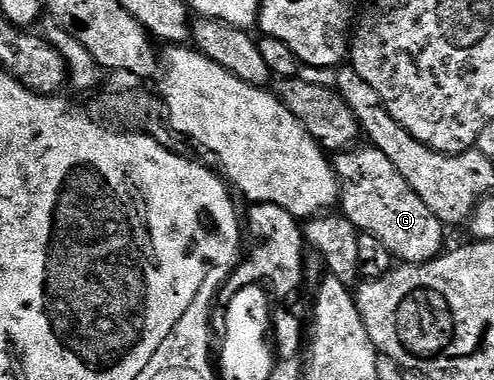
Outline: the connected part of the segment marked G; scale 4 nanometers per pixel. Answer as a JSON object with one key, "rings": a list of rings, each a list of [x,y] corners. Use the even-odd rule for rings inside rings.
{"rings":[[[371,144],[364,145],[338,153],[332,159],[339,187],[340,213],[344,214],[347,220],[351,220],[351,224],[355,224],[355,228],[360,233],[379,236],[379,240],[383,240],[383,244],[391,248],[394,259],[398,263],[418,266],[424,262],[430,262],[433,258],[441,257],[446,249],[445,223],[439,220],[439,216],[435,216],[435,212],[431,212],[431,208],[427,208],[427,204],[423,204],[423,200],[419,200],[419,196],[415,196],[415,188],[411,188],[411,184],[407,184],[407,180],[399,176],[399,168],[395,168],[395,164],[391,164],[391,160],[383,156],[383,152],[379,152]]]}

